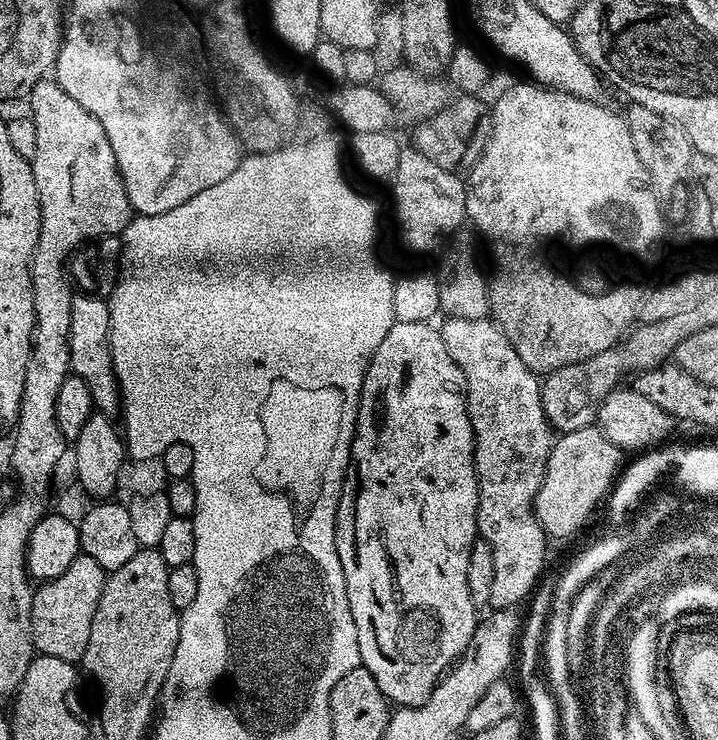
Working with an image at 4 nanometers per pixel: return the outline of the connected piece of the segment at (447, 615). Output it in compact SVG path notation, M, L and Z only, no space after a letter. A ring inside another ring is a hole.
M393 323L390 334L382 338L360 391L360 405L356 415L356 433L352 439L352 459L348 474L340 491L336 511L336 545L342 562L342 574L346 578L346 598L350 602L350 614L354 614L354 627L358 629L358 650L362 667L378 682L378 690L393 705L401 708L423 708L430 694L442 677L463 657L472 643L472 635L478 623L478 609L470 598L470 586L466 586L466 566L470 562L472 543L478 539L476 511L478 510L478 482L474 462L472 423L468 417L468 402L462 387L458 366L446 354L439 331L428 324Z

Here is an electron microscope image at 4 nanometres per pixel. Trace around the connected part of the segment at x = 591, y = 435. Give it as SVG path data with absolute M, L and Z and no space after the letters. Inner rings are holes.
M599 427L574 430L574 433L548 456L546 474L536 495L536 520L556 542L561 541L564 533L582 525L581 520L593 519L592 511L605 503L622 468L621 449L610 444Z

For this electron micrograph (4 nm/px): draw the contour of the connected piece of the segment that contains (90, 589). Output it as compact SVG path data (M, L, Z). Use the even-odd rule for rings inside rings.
M79 555L74 562L70 562L70 570L66 570L66 574L60 574L54 580L48 580L41 583L32 594L32 609L30 610L30 626L32 627L32 647L41 656L49 656L50 658L62 658L63 660L71 660L73 662L83 661L84 651L86 650L86 642L90 642L90 625L94 623L94 610L98 606L98 598L102 598L102 590L104 589L104 581L106 573L102 566L98 566L98 562L94 562L94 558L86 555Z

